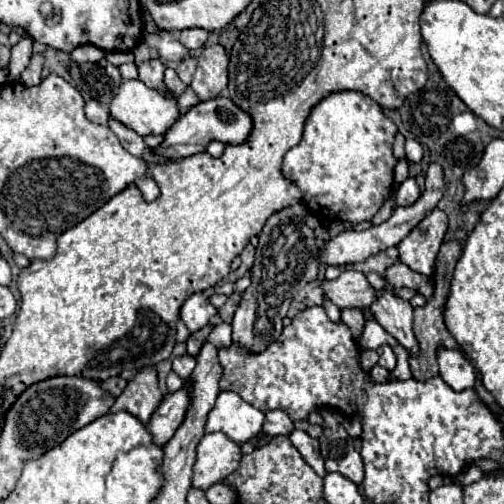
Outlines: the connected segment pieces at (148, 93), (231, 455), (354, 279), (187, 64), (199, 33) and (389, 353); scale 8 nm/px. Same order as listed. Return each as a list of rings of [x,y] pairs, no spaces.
[[[140,79],[124,81],[118,89],[118,95],[110,103],[110,117],[118,119],[122,125],[130,127],[138,135],[164,135],[178,121],[176,99],[166,99],[154,89],[148,89]]]
[[[208,433],[198,443],[198,459],[194,463],[192,487],[206,491],[214,483],[226,479],[238,469],[240,445],[230,441],[224,433]]]
[[[344,271],[334,281],[326,279],[320,283],[320,289],[338,309],[366,309],[376,299],[376,291],[370,287],[364,273],[360,271]]]
[[[188,55],[188,57],[186,57],[186,59],[184,59],[180,65],[178,65],[176,73],[178,73],[178,77],[180,77],[180,81],[182,81],[182,83],[190,85],[190,79],[192,79],[194,69],[196,69],[196,59]]]
[[[184,29],[178,39],[190,49],[190,51],[196,51],[196,49],[202,49],[208,41],[208,31],[206,29]]]
[[[382,345],[376,351],[378,351],[378,357],[380,357],[378,365],[388,369],[388,371],[394,371],[394,367],[396,367],[396,355],[394,355],[394,351],[388,345]]]

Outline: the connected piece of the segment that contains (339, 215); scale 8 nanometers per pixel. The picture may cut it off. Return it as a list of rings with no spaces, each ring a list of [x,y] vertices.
[[[336,91],[326,95],[318,105],[312,107],[302,141],[290,149],[282,161],[282,175],[300,187],[306,209],[316,217],[334,217],[340,221],[362,223],[370,221],[390,195],[394,183],[392,141],[396,137],[396,125],[382,113],[382,107],[360,91]]]

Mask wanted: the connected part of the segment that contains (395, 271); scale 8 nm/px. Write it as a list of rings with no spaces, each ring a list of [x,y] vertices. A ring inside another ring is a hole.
[[[394,263],[384,271],[384,279],[394,287],[400,289],[403,287],[416,289],[418,293],[422,293],[426,299],[432,299],[434,295],[434,287],[428,283],[428,277],[408,269],[404,263]]]

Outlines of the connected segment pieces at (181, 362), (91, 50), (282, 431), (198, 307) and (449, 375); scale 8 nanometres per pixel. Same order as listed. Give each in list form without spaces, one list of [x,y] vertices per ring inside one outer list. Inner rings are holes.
[[[182,355],[182,357],[176,357],[176,359],[172,361],[174,373],[178,373],[182,379],[186,379],[186,377],[192,373],[194,365],[196,365],[196,359],[190,357],[190,355]]]
[[[82,45],[82,47],[76,47],[72,53],[70,53],[70,57],[76,61],[76,63],[96,63],[96,61],[100,61],[102,57],[104,57],[106,53],[102,51],[102,49],[98,49],[98,47],[94,47],[94,45]]]
[[[276,409],[276,411],[266,413],[266,421],[264,421],[264,429],[262,429],[264,435],[276,437],[276,435],[290,435],[292,431],[294,431],[294,423],[284,411]]]
[[[194,293],[182,305],[180,319],[184,321],[184,325],[188,327],[188,331],[194,333],[194,331],[202,329],[204,325],[208,325],[210,317],[216,315],[216,313],[218,313],[218,309],[210,303],[210,299],[204,293]]]
[[[438,349],[438,365],[440,365],[440,377],[454,391],[464,391],[468,387],[474,387],[476,371],[460,351]]]

